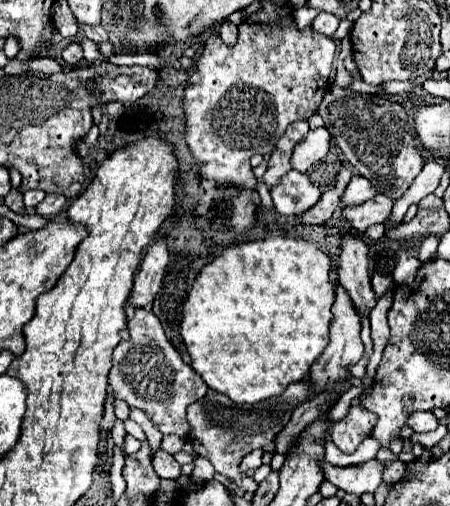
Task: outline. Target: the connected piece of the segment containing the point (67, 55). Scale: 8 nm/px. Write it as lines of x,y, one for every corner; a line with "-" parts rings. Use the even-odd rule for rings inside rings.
70,43
62,52
62,59
70,66
77,65
83,59
83,50
79,43

